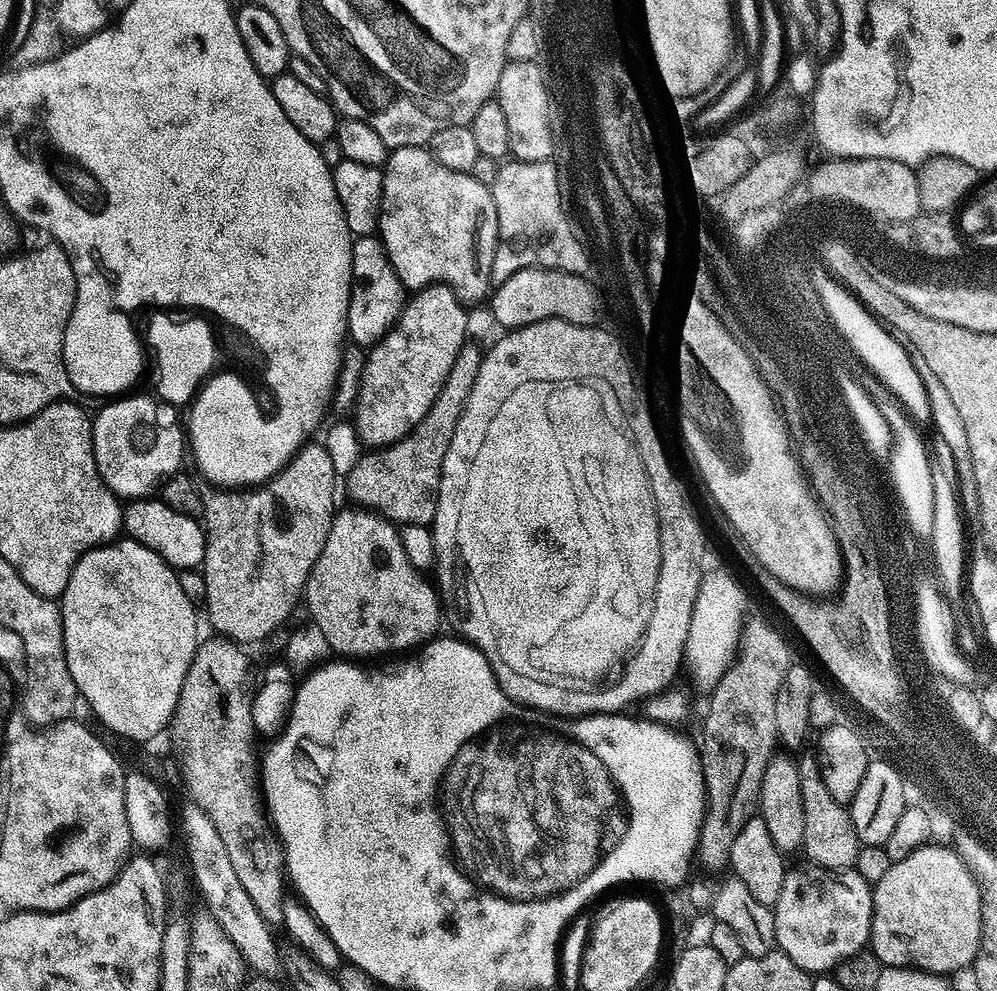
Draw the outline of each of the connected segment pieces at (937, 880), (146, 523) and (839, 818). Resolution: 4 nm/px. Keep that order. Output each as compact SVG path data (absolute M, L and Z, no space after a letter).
M929 842L923 848L914 850L906 858L895 861L886 870L886 875L872 888L872 938L870 950L880 960L881 965L890 967L914 968L924 972L951 974L960 968L973 963L979 952L980 946L980 900L979 888L975 884L975 878L971 876L968 868L960 857L959 851L951 852L948 848L939 848L935 842Z
M159 498L130 500L123 505L124 523L122 532L127 539L137 540L146 550L154 550L170 567L177 570L196 570L203 565L206 554L204 525L200 520L186 518L178 510L170 510L166 502Z
M811 755L799 757L800 785L802 786L802 814L806 814L806 834L802 852L809 856L817 868L852 868L862 847L852 825L852 813L847 807L834 802L826 782L822 782L820 768Z

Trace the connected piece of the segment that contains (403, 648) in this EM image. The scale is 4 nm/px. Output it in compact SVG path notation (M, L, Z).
M348 506L348 509L337 511L332 517L332 525L330 526L330 534L326 534L326 546L322 546L322 554L318 558L318 562L314 562L314 570L308 579L308 586L304 590L303 599L308 600L308 612L310 620L318 625L322 630L323 637L329 643L331 651L338 654L340 658L360 658L356 656L384 656L387 652L408 652L411 648L419 649L421 646L429 643L437 635L436 632L440 628L440 620L442 624L442 605L437 589L434 587L433 581L428 580L425 573L421 569L415 568L410 560L406 558L406 553L402 548L400 541L400 533L397 525L393 521L385 520L384 517L376 515L375 512L361 510L356 506Z

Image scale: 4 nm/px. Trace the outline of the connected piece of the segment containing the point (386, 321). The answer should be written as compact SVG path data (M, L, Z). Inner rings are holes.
M379 235L355 237L352 241L352 293L348 307L347 339L361 346L378 343L391 328L396 327L396 319L405 303L405 286L398 278Z

